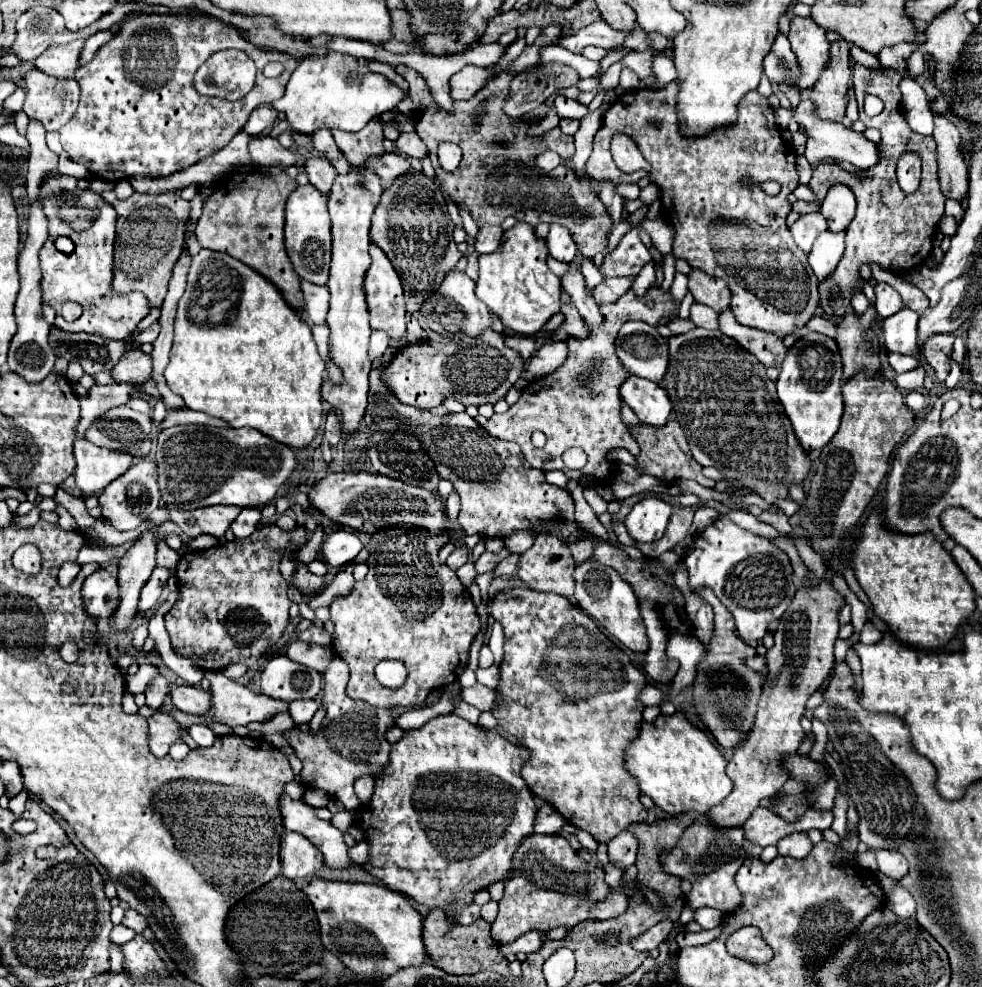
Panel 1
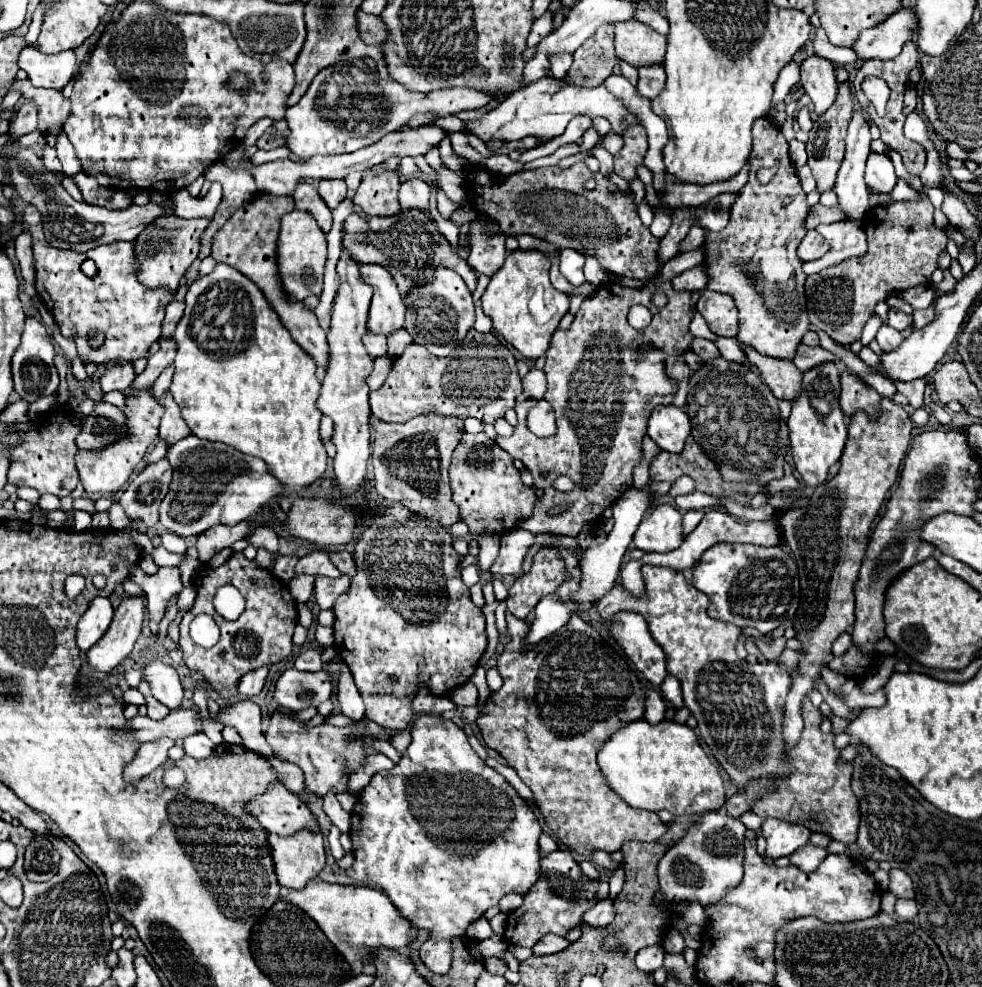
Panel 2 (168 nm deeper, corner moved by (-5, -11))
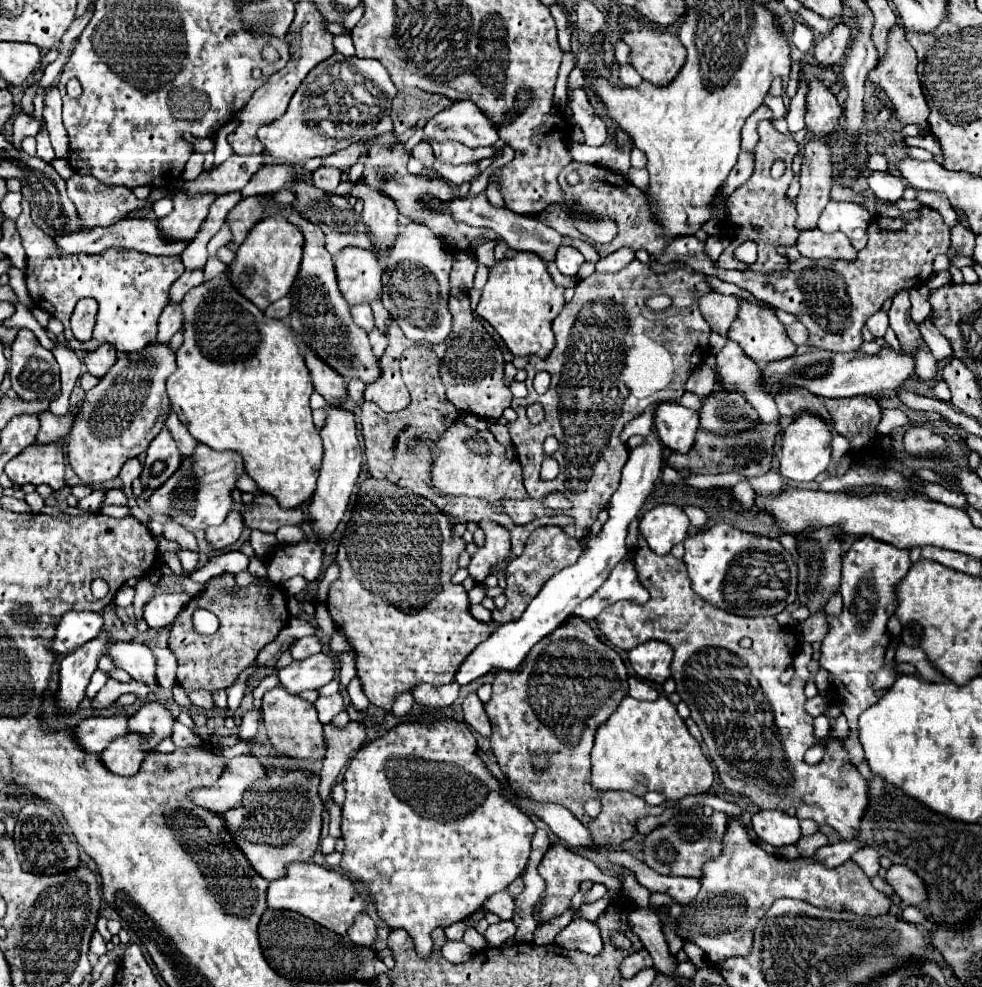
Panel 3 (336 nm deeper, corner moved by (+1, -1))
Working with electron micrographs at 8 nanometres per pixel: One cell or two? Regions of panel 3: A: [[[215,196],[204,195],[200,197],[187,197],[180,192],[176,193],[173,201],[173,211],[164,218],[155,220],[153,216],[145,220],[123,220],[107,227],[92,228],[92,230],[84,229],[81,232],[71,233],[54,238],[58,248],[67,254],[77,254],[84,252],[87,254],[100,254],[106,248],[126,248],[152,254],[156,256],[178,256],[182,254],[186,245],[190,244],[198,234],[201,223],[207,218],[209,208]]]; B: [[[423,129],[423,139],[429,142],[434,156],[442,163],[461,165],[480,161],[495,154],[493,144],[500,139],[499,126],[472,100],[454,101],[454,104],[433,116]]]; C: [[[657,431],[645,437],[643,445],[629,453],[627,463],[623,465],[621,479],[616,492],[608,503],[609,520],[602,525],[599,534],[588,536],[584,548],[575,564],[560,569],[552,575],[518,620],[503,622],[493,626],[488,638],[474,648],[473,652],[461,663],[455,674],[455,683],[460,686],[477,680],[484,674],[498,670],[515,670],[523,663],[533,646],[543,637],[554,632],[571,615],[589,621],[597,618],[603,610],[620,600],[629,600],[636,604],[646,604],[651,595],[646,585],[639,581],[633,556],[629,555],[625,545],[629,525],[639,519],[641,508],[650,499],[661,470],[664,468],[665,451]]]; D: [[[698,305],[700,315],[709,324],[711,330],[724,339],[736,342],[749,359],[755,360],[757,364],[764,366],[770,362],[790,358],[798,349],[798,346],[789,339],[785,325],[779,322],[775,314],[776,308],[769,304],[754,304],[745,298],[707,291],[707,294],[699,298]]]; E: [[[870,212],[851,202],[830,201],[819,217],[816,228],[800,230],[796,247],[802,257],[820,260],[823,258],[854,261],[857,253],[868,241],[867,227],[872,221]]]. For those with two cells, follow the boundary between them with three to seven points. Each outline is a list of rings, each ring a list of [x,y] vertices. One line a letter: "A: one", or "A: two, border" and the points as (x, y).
A: two, border (156, 220), (156, 228), (168, 242), (182, 242), (185, 245)
B: two, border (429, 142), (431, 140), (450, 139), (465, 143), (469, 147), (492, 145)
C: two, border (629, 555), (624, 556), (612, 568), (601, 585), (573, 611), (574, 614)
D: two, border (737, 297), (737, 311), (735, 318), (728, 327), (728, 338)
E: two, border (816, 228), (818, 227), (826, 232), (840, 231), (857, 251)

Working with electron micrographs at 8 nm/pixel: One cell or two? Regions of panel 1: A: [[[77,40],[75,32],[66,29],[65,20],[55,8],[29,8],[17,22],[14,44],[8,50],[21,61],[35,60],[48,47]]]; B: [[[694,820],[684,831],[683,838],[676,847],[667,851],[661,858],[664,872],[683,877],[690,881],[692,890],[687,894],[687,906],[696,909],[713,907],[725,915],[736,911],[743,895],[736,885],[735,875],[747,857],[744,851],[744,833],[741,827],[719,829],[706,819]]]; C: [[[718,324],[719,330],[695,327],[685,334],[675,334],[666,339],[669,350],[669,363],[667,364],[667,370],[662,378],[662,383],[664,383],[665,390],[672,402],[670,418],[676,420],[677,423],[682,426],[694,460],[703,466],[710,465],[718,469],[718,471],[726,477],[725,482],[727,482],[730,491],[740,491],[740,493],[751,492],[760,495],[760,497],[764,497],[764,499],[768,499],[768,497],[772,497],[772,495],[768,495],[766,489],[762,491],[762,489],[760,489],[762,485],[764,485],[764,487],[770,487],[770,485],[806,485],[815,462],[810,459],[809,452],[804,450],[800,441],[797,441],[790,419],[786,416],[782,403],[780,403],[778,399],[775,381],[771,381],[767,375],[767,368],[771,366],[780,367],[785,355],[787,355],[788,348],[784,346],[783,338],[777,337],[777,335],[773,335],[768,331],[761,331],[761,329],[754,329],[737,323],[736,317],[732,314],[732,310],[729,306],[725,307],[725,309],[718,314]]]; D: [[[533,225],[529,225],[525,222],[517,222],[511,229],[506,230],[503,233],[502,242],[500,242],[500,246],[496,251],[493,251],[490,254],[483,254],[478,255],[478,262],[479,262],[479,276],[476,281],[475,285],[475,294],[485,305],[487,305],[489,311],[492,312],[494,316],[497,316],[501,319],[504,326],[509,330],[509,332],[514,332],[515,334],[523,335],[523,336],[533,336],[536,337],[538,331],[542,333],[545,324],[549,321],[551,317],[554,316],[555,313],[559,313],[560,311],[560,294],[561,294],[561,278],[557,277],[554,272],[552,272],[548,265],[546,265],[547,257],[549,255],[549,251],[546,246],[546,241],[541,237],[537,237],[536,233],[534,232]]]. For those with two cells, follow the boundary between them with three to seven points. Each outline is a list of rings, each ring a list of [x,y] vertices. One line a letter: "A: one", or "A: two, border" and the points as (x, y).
A: one
B: one
C: two, border (718, 330), (738, 342), (767, 367)
D: one

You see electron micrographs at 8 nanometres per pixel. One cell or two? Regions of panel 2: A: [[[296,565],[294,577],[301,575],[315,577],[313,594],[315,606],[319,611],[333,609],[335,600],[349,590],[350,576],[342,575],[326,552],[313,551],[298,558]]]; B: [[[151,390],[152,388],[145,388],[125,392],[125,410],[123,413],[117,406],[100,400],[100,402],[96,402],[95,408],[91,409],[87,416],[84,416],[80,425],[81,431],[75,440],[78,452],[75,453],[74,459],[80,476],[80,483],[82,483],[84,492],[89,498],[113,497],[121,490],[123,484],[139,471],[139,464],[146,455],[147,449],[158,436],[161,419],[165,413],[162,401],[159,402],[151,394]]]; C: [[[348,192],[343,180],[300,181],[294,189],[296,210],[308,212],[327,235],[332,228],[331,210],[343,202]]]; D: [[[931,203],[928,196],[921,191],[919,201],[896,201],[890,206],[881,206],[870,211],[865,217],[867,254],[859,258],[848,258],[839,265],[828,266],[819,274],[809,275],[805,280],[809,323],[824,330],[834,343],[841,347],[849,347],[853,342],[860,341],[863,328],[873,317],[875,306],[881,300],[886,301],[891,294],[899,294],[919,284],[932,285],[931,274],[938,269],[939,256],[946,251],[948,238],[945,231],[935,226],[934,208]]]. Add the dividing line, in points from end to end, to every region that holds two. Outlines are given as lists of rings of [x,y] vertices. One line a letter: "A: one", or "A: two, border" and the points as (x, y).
A: two, border (342, 575), (334, 578), (325, 576), (315, 577)
B: two, border (122, 413), (125, 418), (126, 436), (120, 437), (98, 449), (78, 449)
C: two, border (317, 182), (317, 190), (321, 199), (331, 209)
D: one

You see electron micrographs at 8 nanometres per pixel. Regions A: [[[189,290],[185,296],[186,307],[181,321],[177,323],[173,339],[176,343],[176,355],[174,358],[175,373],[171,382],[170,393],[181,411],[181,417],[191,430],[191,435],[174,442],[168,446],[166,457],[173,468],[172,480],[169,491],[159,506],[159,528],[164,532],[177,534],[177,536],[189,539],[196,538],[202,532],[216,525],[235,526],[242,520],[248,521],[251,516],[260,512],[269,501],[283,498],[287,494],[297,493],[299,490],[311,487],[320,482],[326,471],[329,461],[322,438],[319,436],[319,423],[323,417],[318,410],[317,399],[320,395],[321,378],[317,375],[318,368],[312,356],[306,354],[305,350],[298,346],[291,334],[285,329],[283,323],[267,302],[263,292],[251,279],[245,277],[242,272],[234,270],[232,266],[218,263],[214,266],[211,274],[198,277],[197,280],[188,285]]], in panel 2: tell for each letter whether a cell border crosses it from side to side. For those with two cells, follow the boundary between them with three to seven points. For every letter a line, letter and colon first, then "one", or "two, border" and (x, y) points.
A: two, border (192, 434), (210, 441), (221, 441), (241, 453), (258, 456), (280, 483), (285, 494)

